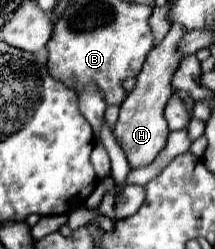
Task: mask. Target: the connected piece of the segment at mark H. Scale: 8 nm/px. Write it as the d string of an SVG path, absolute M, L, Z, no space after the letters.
M180 24L170 26L164 40L148 52L142 72L136 78L136 82L138 82L136 88L128 94L128 98L124 100L124 106L120 106L120 118L116 122L114 136L120 142L132 168L150 164L166 144L170 130L168 130L168 124L164 118L164 108L166 108L166 102L170 100L170 96L174 94L172 76L174 76L176 68L180 66L180 60L184 58L184 56L180 56L178 48L176 48L178 40L182 40L184 34L186 32L184 32L184 28L180 28Z

